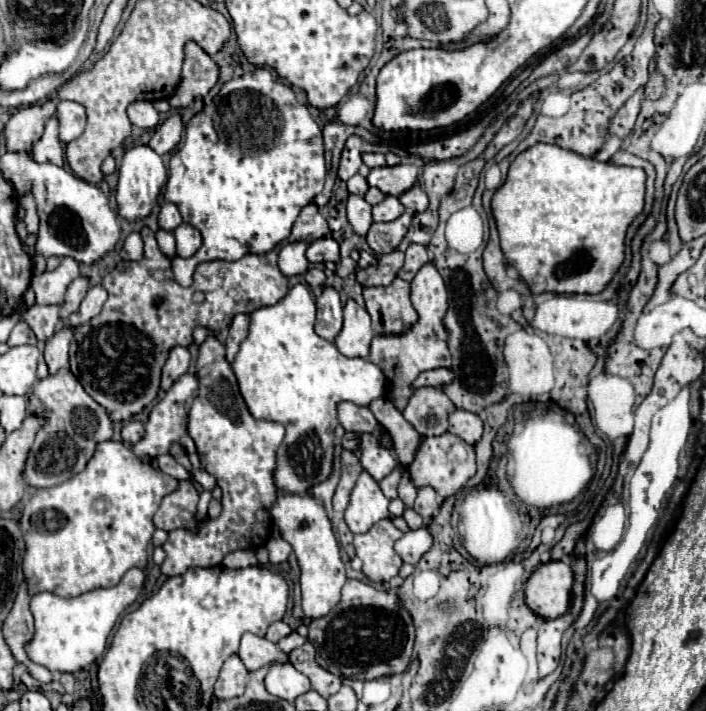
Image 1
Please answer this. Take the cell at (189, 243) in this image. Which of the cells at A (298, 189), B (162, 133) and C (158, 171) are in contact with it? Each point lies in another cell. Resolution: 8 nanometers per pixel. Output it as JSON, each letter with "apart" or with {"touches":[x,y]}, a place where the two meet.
{"A":{"touches":[200,244]},"B":"apart","C":"apart"}

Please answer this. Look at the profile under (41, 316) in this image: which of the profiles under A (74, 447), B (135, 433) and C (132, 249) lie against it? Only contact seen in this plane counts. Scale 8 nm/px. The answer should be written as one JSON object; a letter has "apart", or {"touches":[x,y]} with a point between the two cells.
{"A":"apart","B":"apart","C":"apart"}

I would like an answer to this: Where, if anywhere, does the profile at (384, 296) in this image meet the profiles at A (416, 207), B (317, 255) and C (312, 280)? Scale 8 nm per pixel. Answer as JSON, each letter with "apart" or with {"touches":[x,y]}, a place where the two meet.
{"A":"apart","B":"apart","C":"apart"}

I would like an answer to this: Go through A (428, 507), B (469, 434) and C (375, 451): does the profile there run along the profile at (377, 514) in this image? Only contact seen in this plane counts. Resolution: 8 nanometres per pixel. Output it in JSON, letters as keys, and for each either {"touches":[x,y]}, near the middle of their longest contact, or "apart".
{"A":"apart","B":"apart","C":{"touches":[371,476]}}

